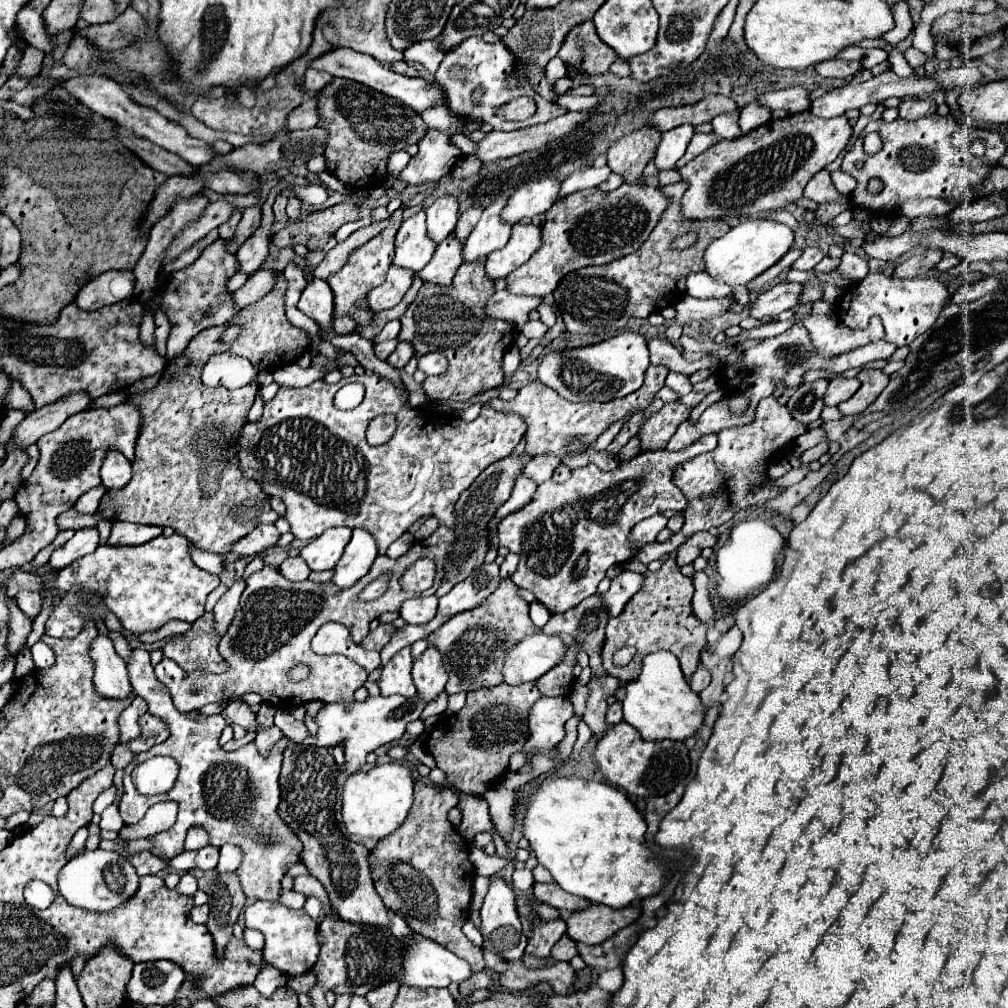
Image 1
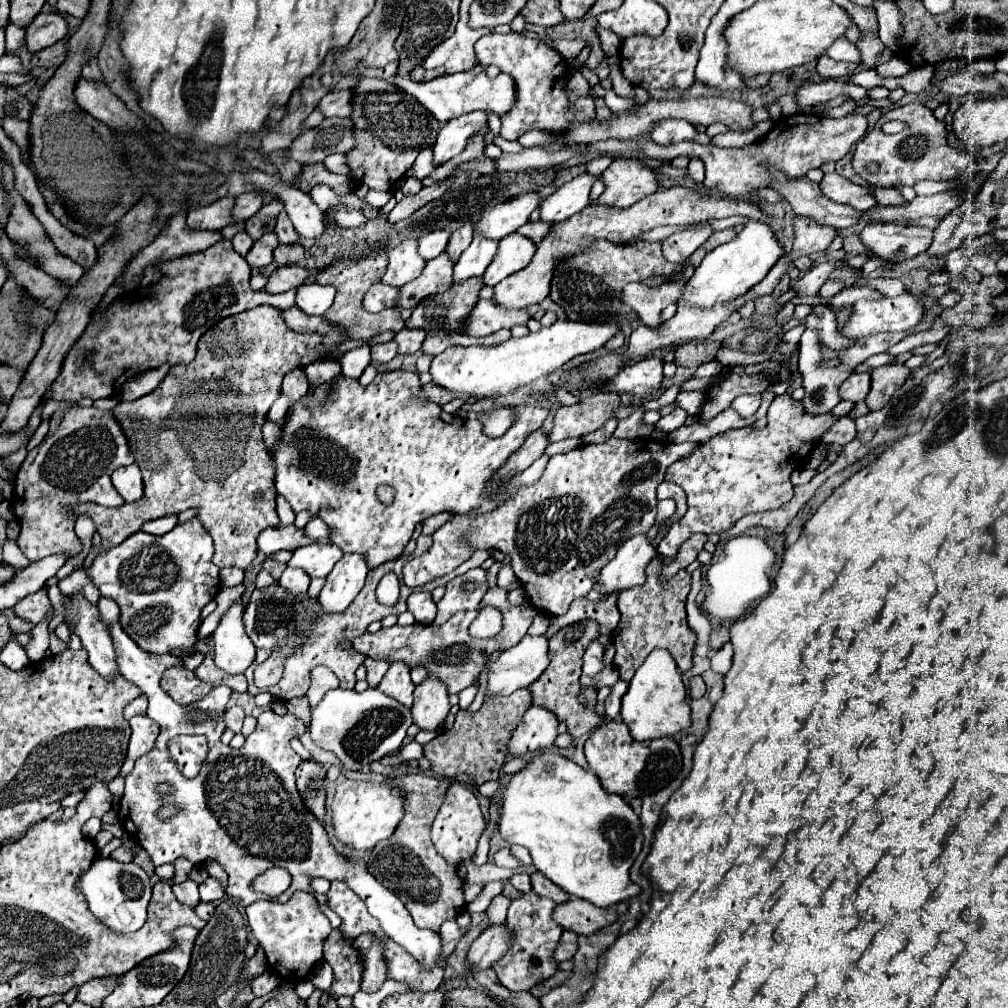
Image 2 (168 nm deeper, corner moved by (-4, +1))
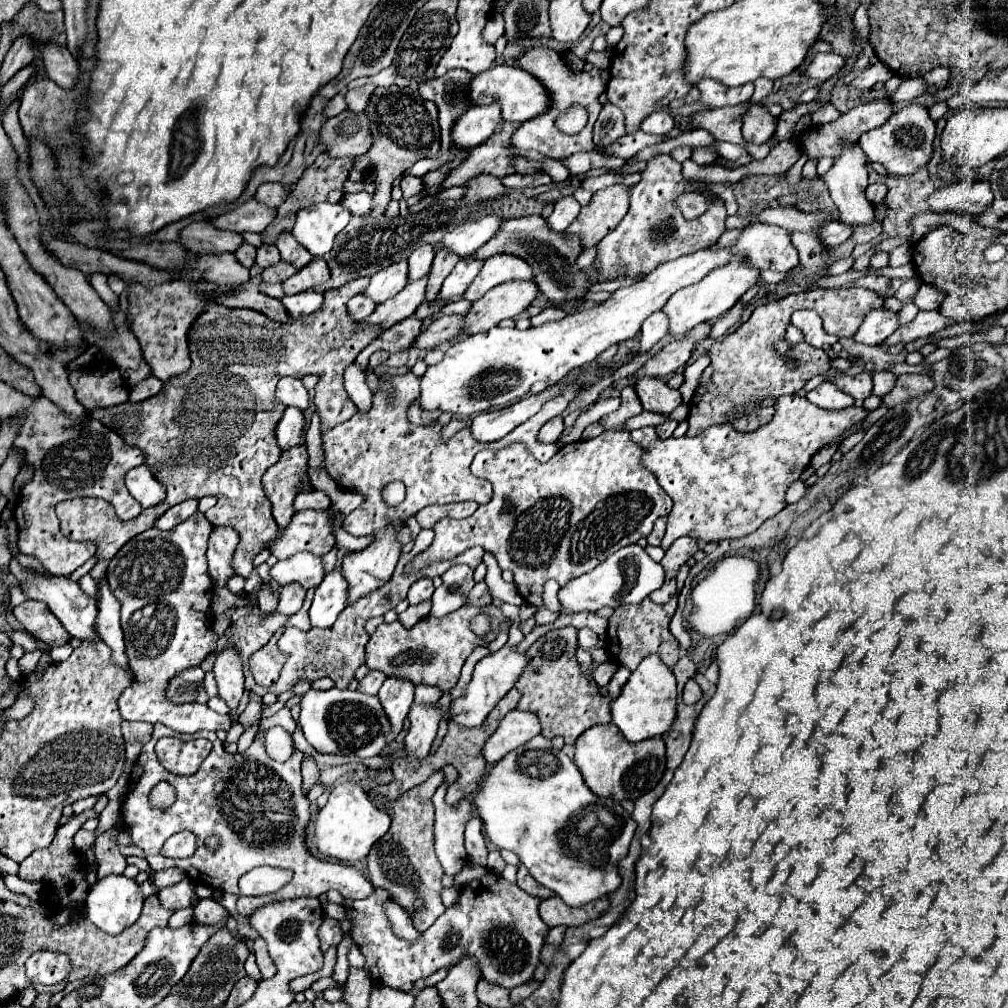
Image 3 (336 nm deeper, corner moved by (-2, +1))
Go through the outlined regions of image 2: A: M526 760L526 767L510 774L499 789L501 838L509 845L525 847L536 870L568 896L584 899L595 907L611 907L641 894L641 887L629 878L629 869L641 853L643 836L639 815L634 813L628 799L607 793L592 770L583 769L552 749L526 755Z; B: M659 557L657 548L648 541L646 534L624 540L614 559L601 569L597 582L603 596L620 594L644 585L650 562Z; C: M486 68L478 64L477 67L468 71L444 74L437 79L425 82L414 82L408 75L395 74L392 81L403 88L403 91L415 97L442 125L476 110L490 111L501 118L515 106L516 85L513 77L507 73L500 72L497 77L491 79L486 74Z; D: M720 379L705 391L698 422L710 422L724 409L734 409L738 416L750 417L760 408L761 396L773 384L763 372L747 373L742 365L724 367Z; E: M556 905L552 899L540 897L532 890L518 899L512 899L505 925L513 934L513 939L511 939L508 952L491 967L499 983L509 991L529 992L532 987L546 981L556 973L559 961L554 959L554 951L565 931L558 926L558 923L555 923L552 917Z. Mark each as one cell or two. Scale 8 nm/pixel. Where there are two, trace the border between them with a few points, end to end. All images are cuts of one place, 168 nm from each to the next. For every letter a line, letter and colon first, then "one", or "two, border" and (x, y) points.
A: one
B: one
C: one
D: two, border (762, 393), (752, 394), (745, 392), (740, 394), (729, 405), (730, 407)
E: one

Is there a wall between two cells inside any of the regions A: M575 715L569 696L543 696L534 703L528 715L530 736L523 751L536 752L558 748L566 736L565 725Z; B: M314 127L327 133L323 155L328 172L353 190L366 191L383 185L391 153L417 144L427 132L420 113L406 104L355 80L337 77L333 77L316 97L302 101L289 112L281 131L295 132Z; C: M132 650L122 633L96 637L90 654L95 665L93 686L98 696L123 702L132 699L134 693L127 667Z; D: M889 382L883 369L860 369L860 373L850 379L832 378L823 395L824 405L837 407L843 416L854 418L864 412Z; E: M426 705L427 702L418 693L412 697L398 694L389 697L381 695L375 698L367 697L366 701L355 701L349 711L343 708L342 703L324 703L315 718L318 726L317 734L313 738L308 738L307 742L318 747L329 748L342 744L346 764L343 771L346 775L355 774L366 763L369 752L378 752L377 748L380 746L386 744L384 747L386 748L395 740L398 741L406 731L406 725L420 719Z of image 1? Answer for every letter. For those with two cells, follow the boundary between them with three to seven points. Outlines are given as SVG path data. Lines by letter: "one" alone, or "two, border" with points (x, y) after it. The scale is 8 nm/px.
A: one
B: two, border (316, 96), (317, 111), (317, 126)
C: two, border (109, 637), (115, 651), (127, 662)
D: two, border (855, 377), (859, 382), (859, 386), (852, 395), (844, 399), (837, 407)
E: one

